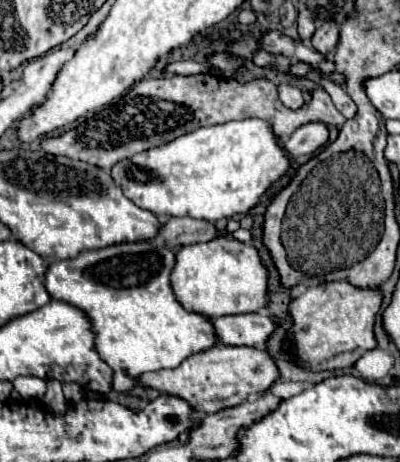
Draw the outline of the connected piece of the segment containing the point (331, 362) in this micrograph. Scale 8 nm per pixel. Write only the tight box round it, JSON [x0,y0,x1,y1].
[291,282,383,370]

